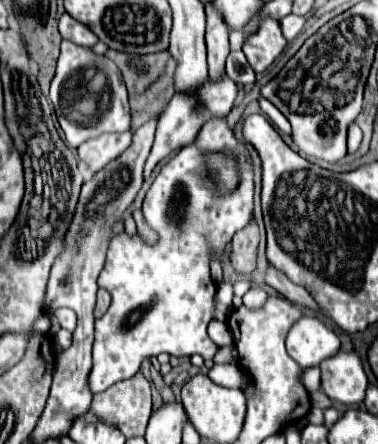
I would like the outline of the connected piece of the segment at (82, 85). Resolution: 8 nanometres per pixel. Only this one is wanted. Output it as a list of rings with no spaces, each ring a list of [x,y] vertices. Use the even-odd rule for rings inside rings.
[[[62,40],[56,74],[50,84],[50,100],[54,104],[58,124],[64,130],[66,144],[70,148],[78,148],[82,142],[106,132],[130,130],[128,94],[118,66],[112,60],[94,54],[90,48],[82,48],[70,40]],[[98,76],[102,76],[106,84],[94,82]],[[102,100],[106,100],[106,104]]]

